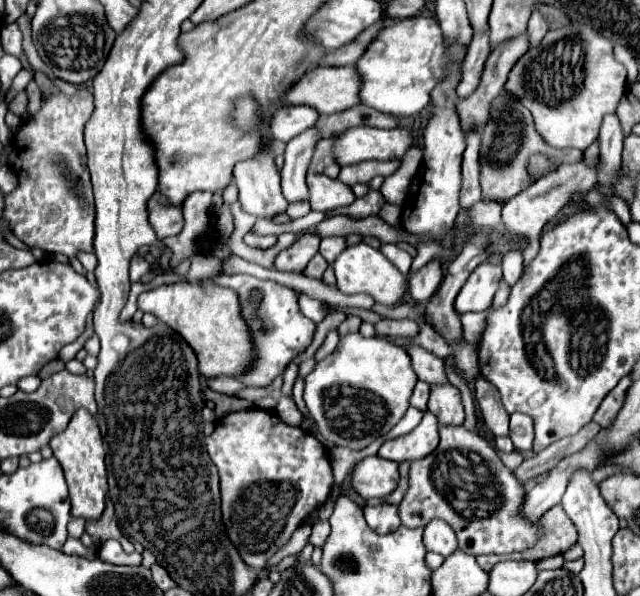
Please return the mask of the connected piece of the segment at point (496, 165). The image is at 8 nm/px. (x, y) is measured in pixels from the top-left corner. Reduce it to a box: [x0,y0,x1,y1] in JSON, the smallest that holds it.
[480,93,582,201]

